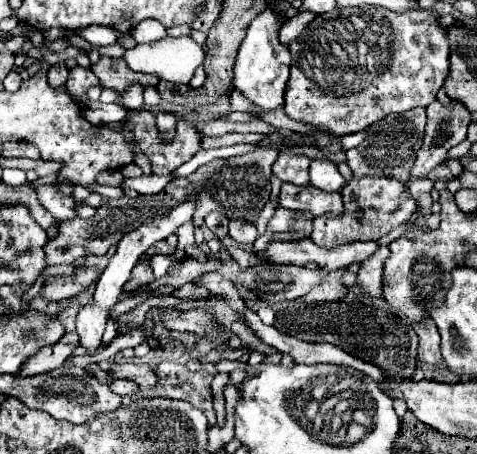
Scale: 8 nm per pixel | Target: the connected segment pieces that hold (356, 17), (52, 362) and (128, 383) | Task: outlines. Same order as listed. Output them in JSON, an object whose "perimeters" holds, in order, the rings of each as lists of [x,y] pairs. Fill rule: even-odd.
{"perimeters":[[[[347,6],[325,12],[291,42],[289,52],[293,64],[285,92],[285,114],[291,120],[313,124],[333,136],[345,136],[355,134],[389,114],[401,114],[417,106],[427,106],[437,98],[437,92],[449,74],[449,44],[445,40],[445,28],[437,24],[439,16],[423,10],[391,14],[383,8],[379,8],[377,16],[371,16],[369,8],[371,6]],[[333,20],[337,20],[335,40],[331,26]]],[[[75,332],[65,334],[65,336],[61,336],[59,342],[37,350],[29,360],[25,360],[25,364],[21,364],[17,376],[35,376],[35,374],[55,370],[71,356],[71,352],[75,348],[77,348],[77,334]]],[[[117,380],[111,384],[111,390],[119,396],[132,396],[139,392],[139,386],[133,380]]]]}

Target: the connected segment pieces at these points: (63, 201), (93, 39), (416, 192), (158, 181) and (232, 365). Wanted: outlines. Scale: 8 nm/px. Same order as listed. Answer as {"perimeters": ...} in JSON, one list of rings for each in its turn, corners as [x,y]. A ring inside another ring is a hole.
{"perimeters":[[[[35,186],[37,192],[37,200],[41,202],[41,206],[45,210],[49,210],[59,222],[71,220],[75,216],[75,208],[73,208],[73,198],[71,196],[63,196],[55,186]]],[[[93,26],[93,28],[85,28],[81,30],[81,36],[91,42],[91,44],[97,44],[97,46],[111,46],[115,44],[120,32],[111,28],[101,28],[101,26]]],[[[421,178],[421,180],[415,180],[411,182],[409,186],[409,192],[413,194],[413,198],[417,200],[417,206],[419,206],[419,214],[423,218],[427,218],[431,214],[431,190],[433,190],[433,182],[429,178]]],[[[143,174],[139,178],[129,178],[125,180],[125,190],[137,190],[139,194],[159,194],[167,182],[173,180],[171,176],[157,176],[157,174]]],[[[221,360],[214,364],[214,366],[218,372],[226,372],[228,374],[232,373],[235,369],[238,368],[244,370],[245,372],[247,371],[247,364],[240,361]]]]}

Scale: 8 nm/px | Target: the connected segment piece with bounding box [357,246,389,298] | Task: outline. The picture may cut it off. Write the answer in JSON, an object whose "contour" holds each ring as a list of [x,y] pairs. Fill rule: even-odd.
{"contour":[[[381,246],[373,256],[361,262],[361,268],[357,272],[357,286],[361,288],[361,294],[379,298],[381,296],[381,264],[389,256],[389,248]]]}

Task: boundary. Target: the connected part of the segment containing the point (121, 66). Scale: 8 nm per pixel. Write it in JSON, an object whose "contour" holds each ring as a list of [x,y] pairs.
{"contour":[[[101,56],[95,66],[91,66],[93,74],[99,78],[99,84],[103,88],[111,88],[115,92],[125,92],[131,84],[141,84],[141,86],[157,86],[159,80],[155,76],[147,74],[137,74],[129,70],[129,66],[121,58],[109,58]]]}

